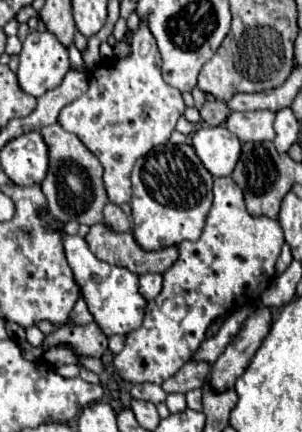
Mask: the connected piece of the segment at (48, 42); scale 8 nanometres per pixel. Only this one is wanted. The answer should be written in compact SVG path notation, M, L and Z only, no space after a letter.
M30 31L20 51L18 83L28 95L40 97L56 89L70 69L68 49L50 31Z

